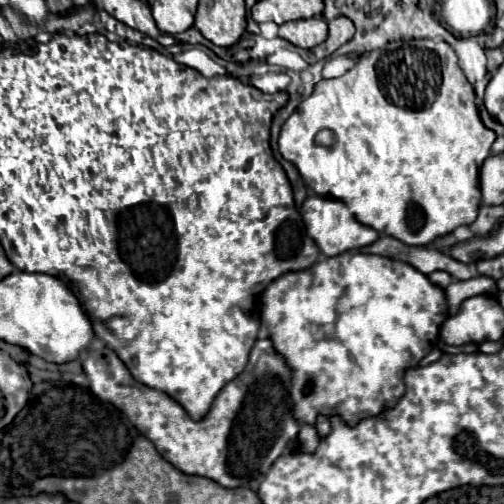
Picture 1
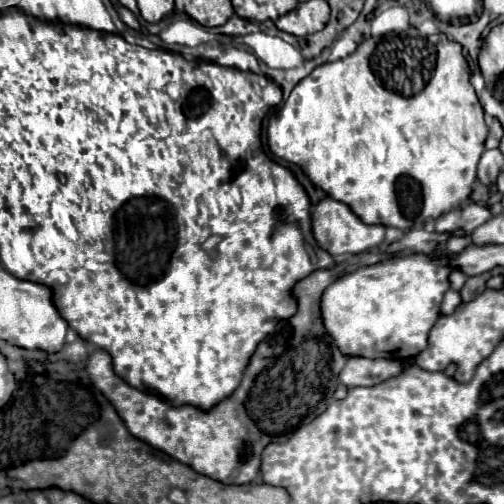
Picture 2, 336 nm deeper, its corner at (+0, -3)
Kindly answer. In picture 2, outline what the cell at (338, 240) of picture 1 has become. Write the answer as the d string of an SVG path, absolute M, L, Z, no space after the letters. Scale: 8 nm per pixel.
M323 198L313 210L313 236L317 244L327 250L331 256L337 254L359 254L371 248L377 248L385 240L385 226L369 226L361 222L347 204L333 198Z

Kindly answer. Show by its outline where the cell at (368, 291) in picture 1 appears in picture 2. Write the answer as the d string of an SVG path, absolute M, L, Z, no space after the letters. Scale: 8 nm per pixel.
M439 244L431 254L411 254L411 256L391 256L367 268L359 268L351 274L337 278L321 298L321 312L325 316L325 328L337 346L347 356L365 356L365 358L411 358L425 350L429 328L439 318L439 308L443 294L451 288L449 274L449 256L445 252L445 244Z

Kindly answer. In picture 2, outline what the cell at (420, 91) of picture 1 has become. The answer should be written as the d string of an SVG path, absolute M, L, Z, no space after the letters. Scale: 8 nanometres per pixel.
M409 28L405 32L397 34L385 34L385 36L371 36L363 40L355 52L351 52L347 58L325 62L317 66L309 76L305 76L289 94L287 102L281 106L277 114L269 118L267 126L267 146L269 150L287 162L297 164L309 180L323 188L331 198L341 200L349 204L349 208L365 222L365 224L383 224L383 226L395 226L401 230L419 228L423 226L425 218L439 218L441 214L449 212L451 208L459 206L463 200L469 198L473 182L475 182L475 170L477 160L481 158L481 152L485 150L485 138L487 138L487 124L483 120L483 108L477 100L477 94L469 82L467 74L467 60L463 56L463 50L457 42L449 40L445 34L433 34L433 36L421 36L417 28Z

